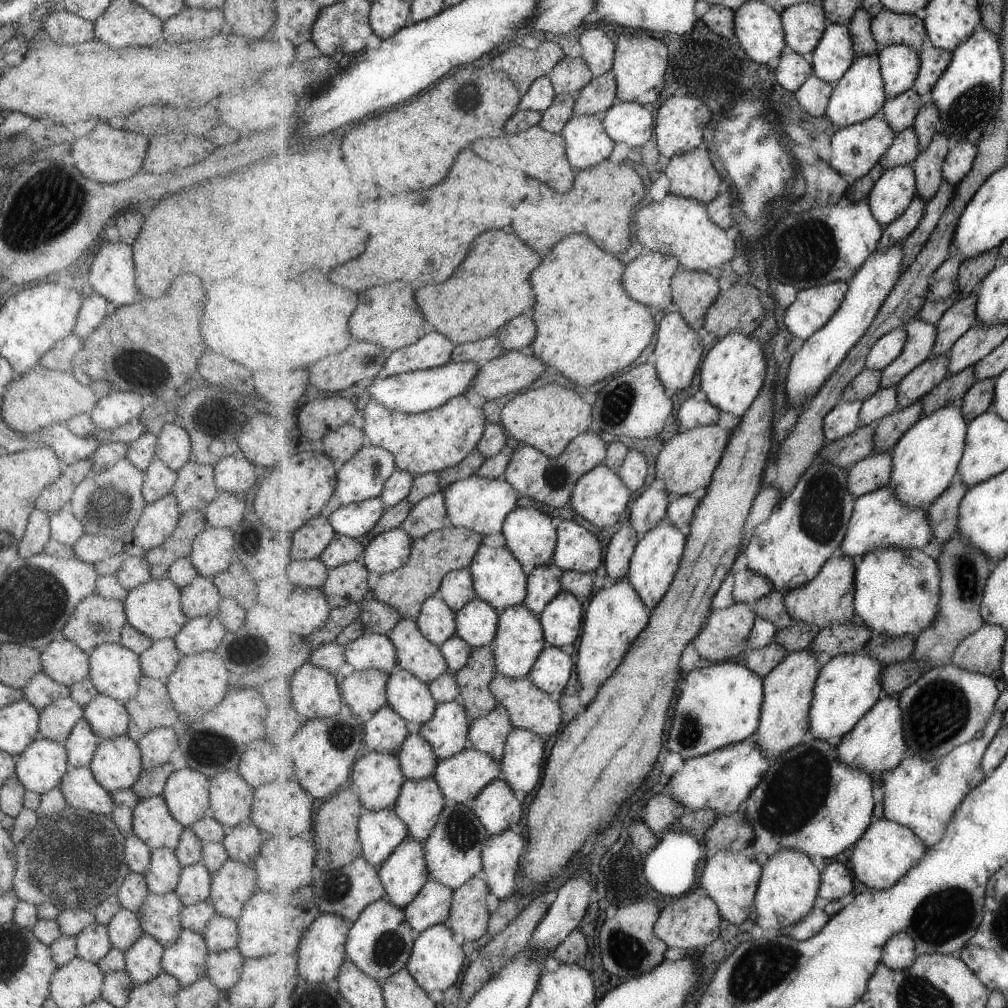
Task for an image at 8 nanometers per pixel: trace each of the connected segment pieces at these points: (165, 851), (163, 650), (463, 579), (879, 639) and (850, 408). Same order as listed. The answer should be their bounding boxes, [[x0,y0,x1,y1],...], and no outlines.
[[143,847,181,895],[138,639,182,682],[438,569,479,612],[863,633,916,666],[824,401,864,443]]

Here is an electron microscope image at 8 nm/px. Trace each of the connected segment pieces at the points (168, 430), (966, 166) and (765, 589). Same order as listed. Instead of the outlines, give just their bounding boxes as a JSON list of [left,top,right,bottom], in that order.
[[154,423,190,471],[943,141,977,186],[732,568,774,604]]

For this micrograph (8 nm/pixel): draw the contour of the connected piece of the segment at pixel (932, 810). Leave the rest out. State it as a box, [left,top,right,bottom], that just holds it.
[882,712,1003,847]

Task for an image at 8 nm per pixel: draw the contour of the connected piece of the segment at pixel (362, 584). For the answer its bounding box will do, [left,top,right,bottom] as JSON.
[325,560,369,607]

